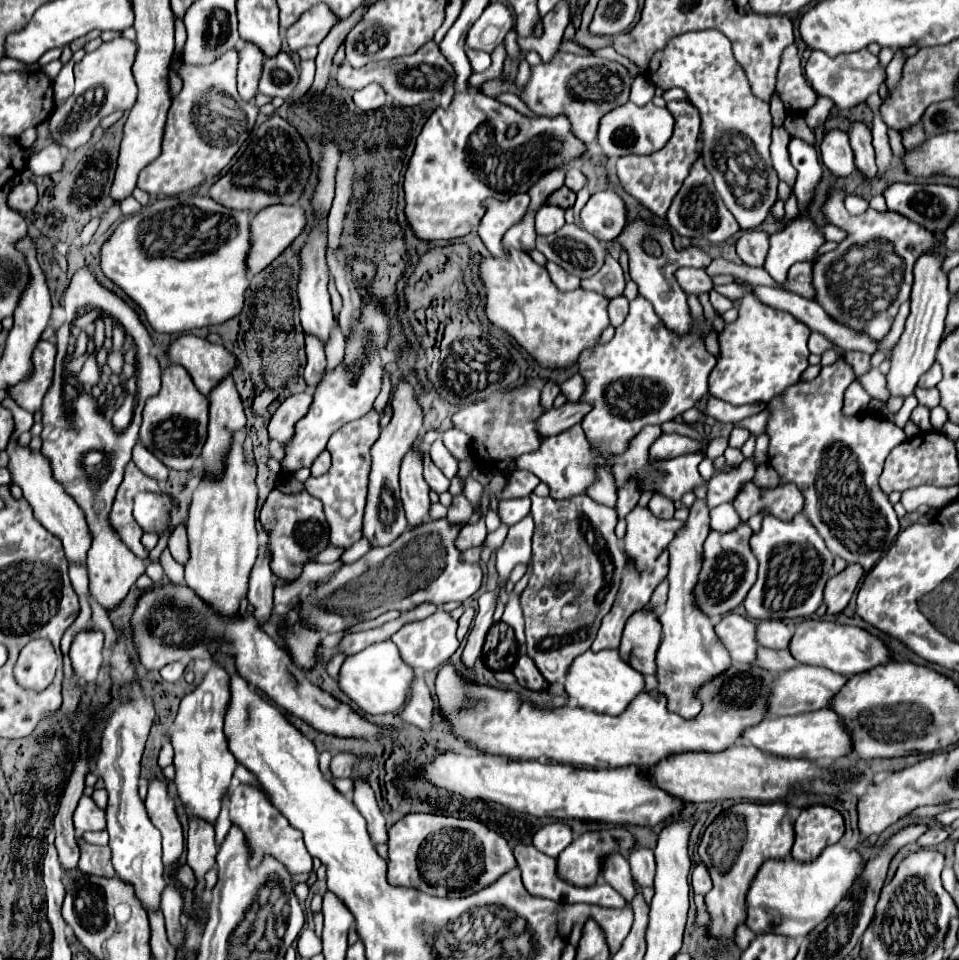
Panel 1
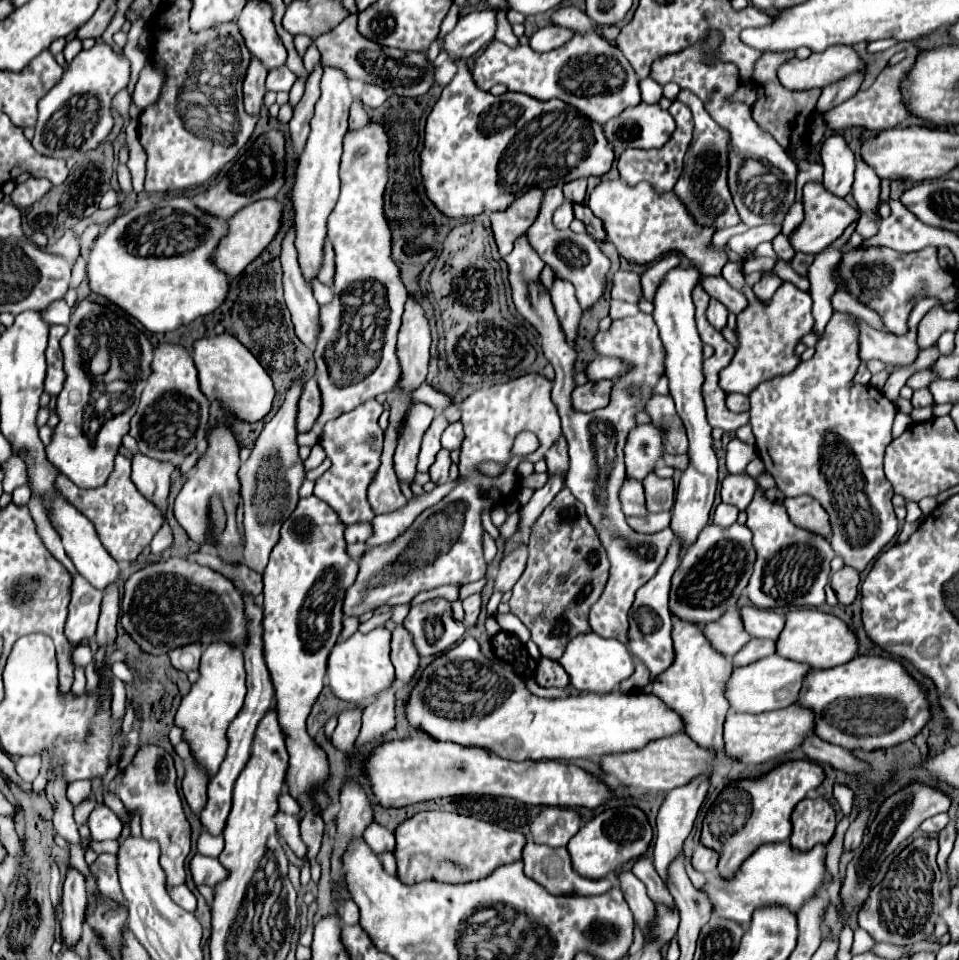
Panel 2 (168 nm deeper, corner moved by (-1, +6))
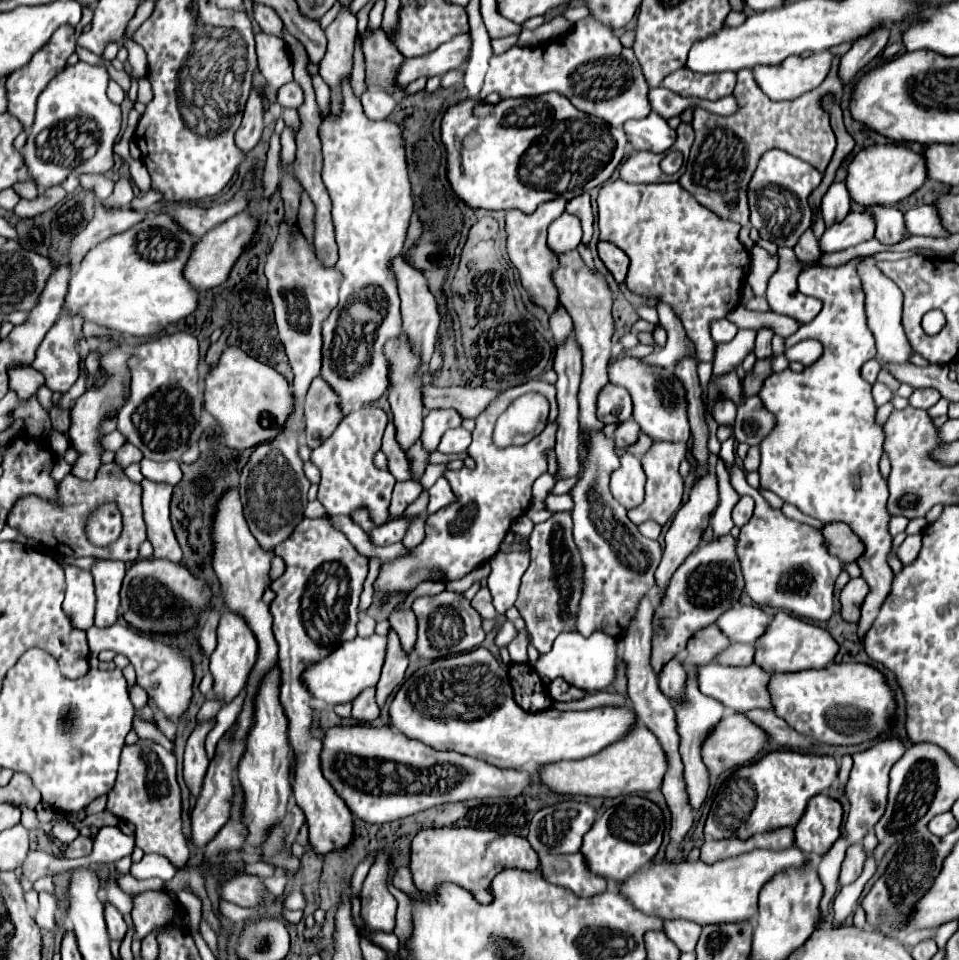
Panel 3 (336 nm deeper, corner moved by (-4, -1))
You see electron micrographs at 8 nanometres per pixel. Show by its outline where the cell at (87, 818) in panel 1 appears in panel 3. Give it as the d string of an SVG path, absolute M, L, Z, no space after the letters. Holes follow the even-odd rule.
M102 827L94 839L94 849L88 855L88 861L110 865L130 855L132 849L134 849L134 835L122 833L118 827Z

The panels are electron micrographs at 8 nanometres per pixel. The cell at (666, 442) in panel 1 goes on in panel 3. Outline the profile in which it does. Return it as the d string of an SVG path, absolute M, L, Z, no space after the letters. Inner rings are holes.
M622 421L622 423L618 423L616 431L614 431L616 447L630 445L632 441L638 439L638 433L640 433L640 425L636 421Z

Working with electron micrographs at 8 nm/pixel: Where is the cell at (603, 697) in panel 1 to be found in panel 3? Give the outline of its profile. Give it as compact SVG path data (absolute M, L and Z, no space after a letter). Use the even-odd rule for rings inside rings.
M562 631L548 653L540 653L540 657L532 663L538 675L554 681L564 679L568 685L574 685L578 689L584 689L588 693L600 691L608 687L616 679L616 661L618 661L618 649L616 639L606 633L592 633L590 637L582 637L578 631Z

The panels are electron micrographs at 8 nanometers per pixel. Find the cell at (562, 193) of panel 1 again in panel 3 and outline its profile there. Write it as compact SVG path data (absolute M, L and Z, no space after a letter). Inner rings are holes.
M598 243L598 255L606 269L612 273L612 277L616 279L616 283L618 285L624 283L628 273L628 255L612 243Z

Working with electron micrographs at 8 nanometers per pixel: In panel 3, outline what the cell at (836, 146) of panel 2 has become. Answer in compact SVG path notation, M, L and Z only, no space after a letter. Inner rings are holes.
M832 183L822 197L822 219L826 227L840 223L850 211L850 197L844 183Z

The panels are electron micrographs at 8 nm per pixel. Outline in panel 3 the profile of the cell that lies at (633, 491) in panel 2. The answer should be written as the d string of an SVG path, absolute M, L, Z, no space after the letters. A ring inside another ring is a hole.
M624 453L620 457L620 467L610 475L610 493L620 505L626 509L634 509L634 505L642 503L644 497L644 481L646 475L642 471L640 459Z

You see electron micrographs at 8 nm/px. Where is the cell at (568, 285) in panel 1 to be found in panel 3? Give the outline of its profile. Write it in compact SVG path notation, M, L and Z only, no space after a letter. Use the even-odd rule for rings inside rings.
M574 335L558 347L554 357L554 371L558 373L556 389L558 389L558 417L556 417L556 455L558 455L558 475L562 479L566 477L578 477L578 387L582 377L582 353L574 341Z

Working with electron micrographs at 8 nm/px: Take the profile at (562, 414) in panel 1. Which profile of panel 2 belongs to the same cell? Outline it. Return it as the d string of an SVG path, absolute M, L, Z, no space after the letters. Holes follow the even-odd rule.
M599 380L599 382L587 382L583 386L577 386L571 394L573 410L577 412L593 412L597 408L607 406L611 392L611 380Z

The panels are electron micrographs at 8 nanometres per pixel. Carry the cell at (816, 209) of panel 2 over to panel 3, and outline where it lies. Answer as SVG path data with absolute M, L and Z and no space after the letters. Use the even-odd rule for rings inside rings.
M852 211L846 215L842 223L826 229L826 233L820 239L820 249L822 253L834 253L834 251L848 249L852 245L872 239L874 229L876 229L876 223L870 211L860 211L860 213Z

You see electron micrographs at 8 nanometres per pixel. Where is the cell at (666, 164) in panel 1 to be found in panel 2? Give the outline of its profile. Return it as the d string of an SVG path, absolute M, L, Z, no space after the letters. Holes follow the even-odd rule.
M673 102L671 108L669 108L669 114L675 118L677 122L677 128L671 136L671 140L659 148L659 150L635 150L635 148L627 148L619 160L617 160L617 168L619 168L619 174L621 178L629 184L629 186L635 186L639 184L641 180L647 180L655 190L657 194L665 194L669 190L673 190L679 174L681 174L681 168L684 164L684 156L689 148L689 142L691 142L691 132L693 132L693 118L691 118L691 110L683 104L683 102Z

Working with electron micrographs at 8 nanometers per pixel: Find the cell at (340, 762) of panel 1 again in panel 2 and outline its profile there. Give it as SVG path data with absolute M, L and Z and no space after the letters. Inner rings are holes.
M347 710L339 716L339 724L337 724L337 728L333 732L333 738L331 738L331 742L337 750L349 752L353 748L353 744L357 740L357 734L361 730L359 718L361 718L361 710Z

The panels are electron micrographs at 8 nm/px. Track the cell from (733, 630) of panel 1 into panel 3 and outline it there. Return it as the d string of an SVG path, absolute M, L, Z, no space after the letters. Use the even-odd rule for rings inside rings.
M708 625L700 631L696 631L688 643L686 643L686 657L682 659L682 665L688 672L692 667L712 663L714 657L726 647L726 637L722 637L722 631L716 625Z

